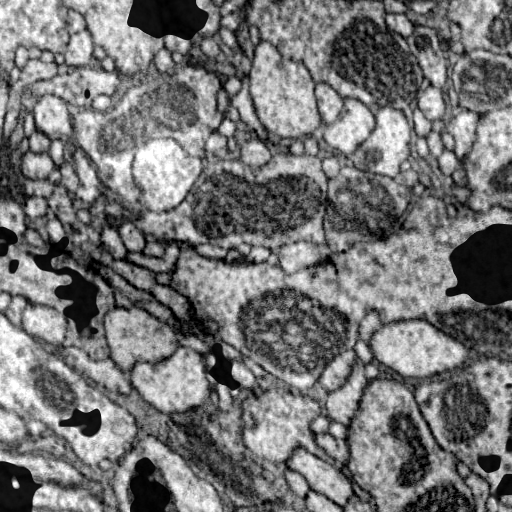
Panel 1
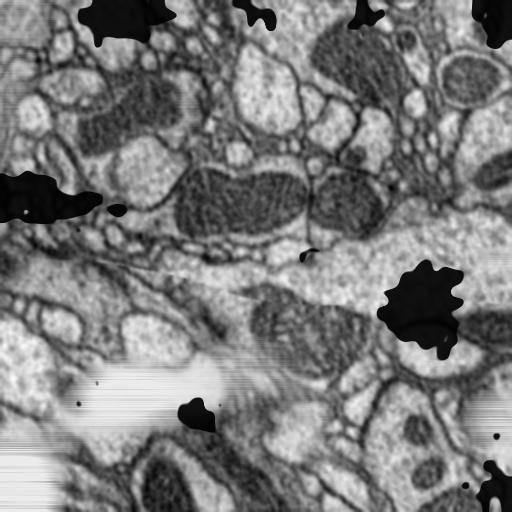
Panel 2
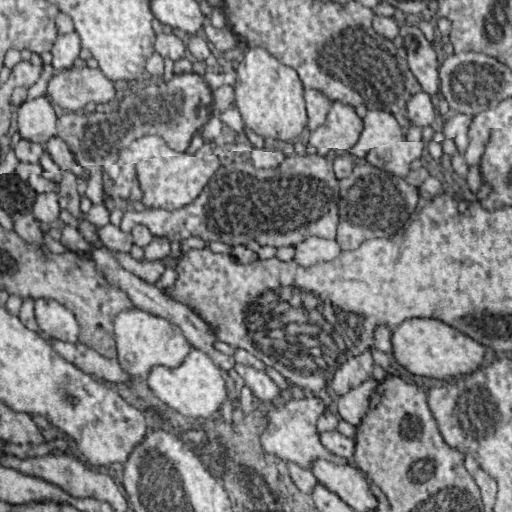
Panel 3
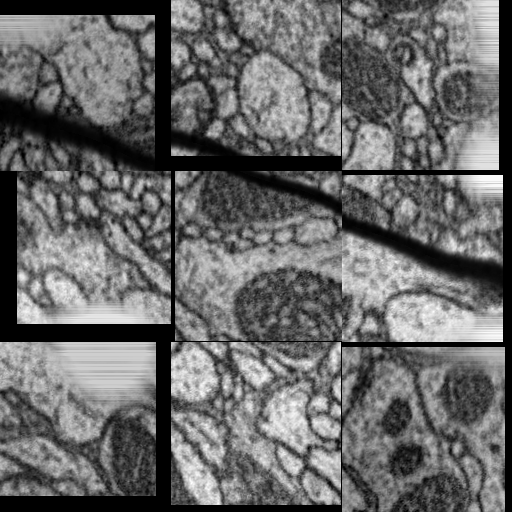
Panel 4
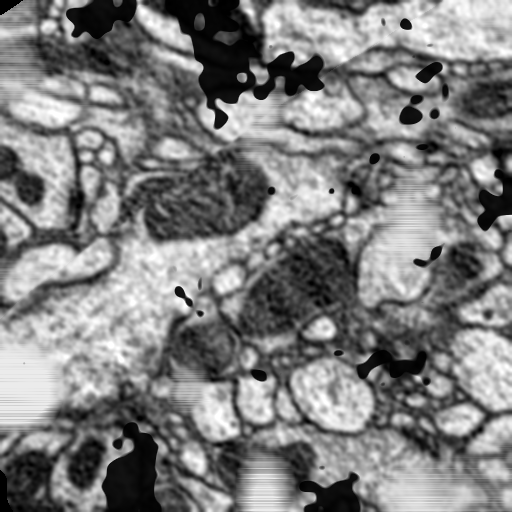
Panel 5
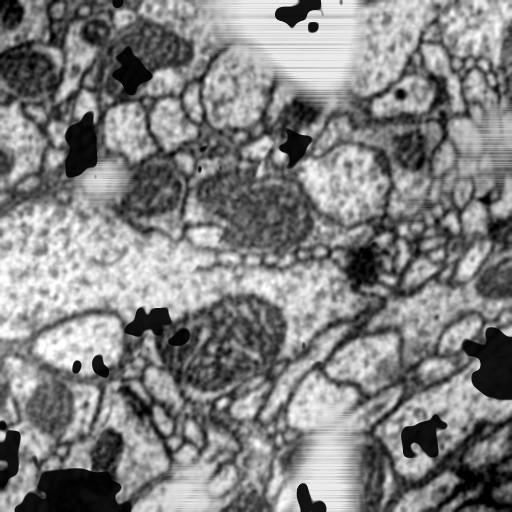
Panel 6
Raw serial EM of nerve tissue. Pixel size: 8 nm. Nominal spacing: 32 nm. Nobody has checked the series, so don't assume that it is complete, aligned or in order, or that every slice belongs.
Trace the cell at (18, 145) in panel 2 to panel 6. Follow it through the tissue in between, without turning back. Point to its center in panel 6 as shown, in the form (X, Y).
(467, 167)

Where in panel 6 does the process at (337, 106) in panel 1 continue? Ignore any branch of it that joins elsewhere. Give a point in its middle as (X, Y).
(189, 100)

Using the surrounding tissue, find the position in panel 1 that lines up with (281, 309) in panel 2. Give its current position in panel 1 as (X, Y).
(265, 307)

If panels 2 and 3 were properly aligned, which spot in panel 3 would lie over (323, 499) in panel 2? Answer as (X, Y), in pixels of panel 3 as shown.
(318, 496)

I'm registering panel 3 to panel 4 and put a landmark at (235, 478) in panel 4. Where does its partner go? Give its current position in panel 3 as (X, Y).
(244, 494)

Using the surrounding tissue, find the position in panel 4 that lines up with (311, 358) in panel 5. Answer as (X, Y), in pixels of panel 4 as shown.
(272, 142)

